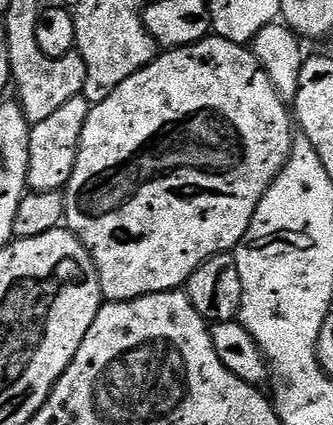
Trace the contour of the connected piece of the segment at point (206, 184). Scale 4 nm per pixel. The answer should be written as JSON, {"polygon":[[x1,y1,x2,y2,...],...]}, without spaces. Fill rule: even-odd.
{"polygon":[[215,33,190,47,177,47,157,54,150,66,126,77,126,81,122,81,122,85,118,85,118,89,114,89,114,93,110,93,106,101,95,104,89,110,86,125,82,129,80,152,64,195,64,210,67,230,71,231,92,255,105,300,109,303,121,303,143,295,183,288,188,278,207,259,235,252,250,229,250,221,262,197,288,164,294,142,292,127,294,131,293,112,286,100,276,92,266,69,260,64,260,58,247,46,235,44,234,41,226,40]]}

